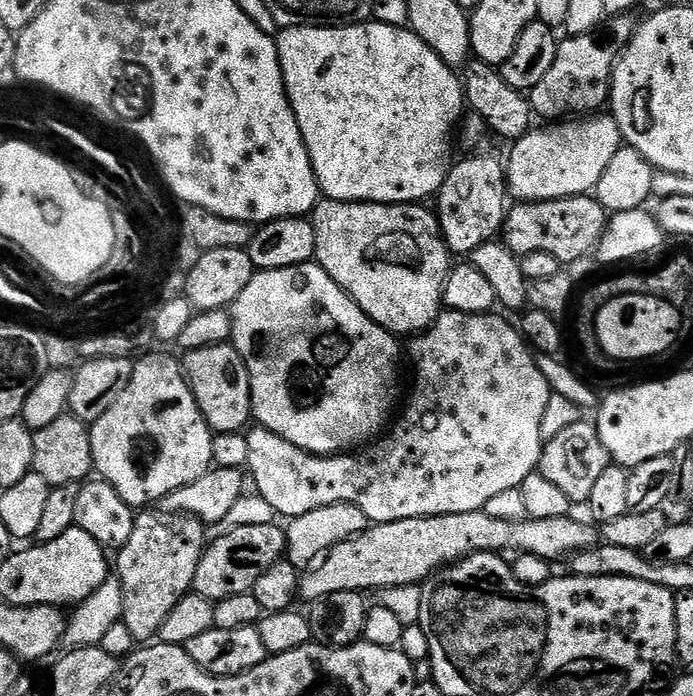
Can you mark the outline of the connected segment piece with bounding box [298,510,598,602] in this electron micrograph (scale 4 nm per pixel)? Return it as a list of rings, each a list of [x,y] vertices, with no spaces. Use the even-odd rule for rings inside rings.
[[[481,510],[470,514],[402,518],[398,522],[372,524],[365,532],[334,545],[307,569],[301,575],[298,596],[301,601],[315,602],[342,590],[367,593],[368,588],[379,590],[390,586],[423,585],[433,572],[465,560],[476,552],[504,554],[507,548],[516,548],[519,553],[529,552],[556,562],[559,556],[571,557],[572,553],[583,552],[597,543],[598,532],[591,523],[583,524],[572,519],[571,515],[566,515],[562,518],[503,521],[502,518],[488,517]]]

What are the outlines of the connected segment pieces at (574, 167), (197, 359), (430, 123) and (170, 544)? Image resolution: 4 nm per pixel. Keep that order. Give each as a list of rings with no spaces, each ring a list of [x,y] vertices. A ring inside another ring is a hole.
[[[588,114],[583,118],[568,118],[563,122],[552,122],[548,128],[533,127],[525,136],[520,137],[518,147],[520,152],[516,152],[506,164],[508,174],[508,191],[517,201],[527,202],[529,200],[557,200],[558,198],[566,198],[567,196],[582,196],[591,193],[595,189],[598,178],[602,178],[602,174],[606,174],[606,166],[610,166],[610,162],[614,158],[614,154],[618,154],[618,150],[622,147],[622,137],[620,135],[620,127],[618,122],[610,114]]]
[[[231,343],[184,352],[182,363],[190,390],[198,402],[198,410],[202,410],[213,433],[238,432],[249,427],[253,419],[250,374],[246,370],[244,359]]]
[[[375,22],[363,24],[346,24],[343,26],[305,26],[303,28],[286,28],[275,37],[278,58],[282,66],[284,89],[290,106],[296,115],[298,130],[306,142],[314,174],[320,183],[321,193],[330,200],[355,200],[365,204],[414,204],[435,197],[442,182],[448,176],[448,170],[454,163],[452,156],[452,131],[457,131],[466,112],[466,97],[461,77],[446,63],[422,38],[408,28],[382,26]]]
[[[144,510],[137,515],[134,522],[134,534],[130,534],[130,542],[126,542],[126,546],[122,546],[114,556],[114,574],[120,579],[120,589],[122,590],[122,610],[120,611],[121,621],[128,627],[130,634],[137,642],[152,642],[159,637],[162,630],[162,622],[166,622],[166,617],[174,610],[174,606],[178,606],[178,602],[182,602],[182,598],[192,592],[192,583],[194,582],[194,570],[198,570],[198,562],[202,562],[202,554],[206,545],[209,543],[206,538],[205,523],[199,520],[197,516],[189,516],[186,512],[170,512],[161,510],[161,512],[152,512],[156,510]]]

